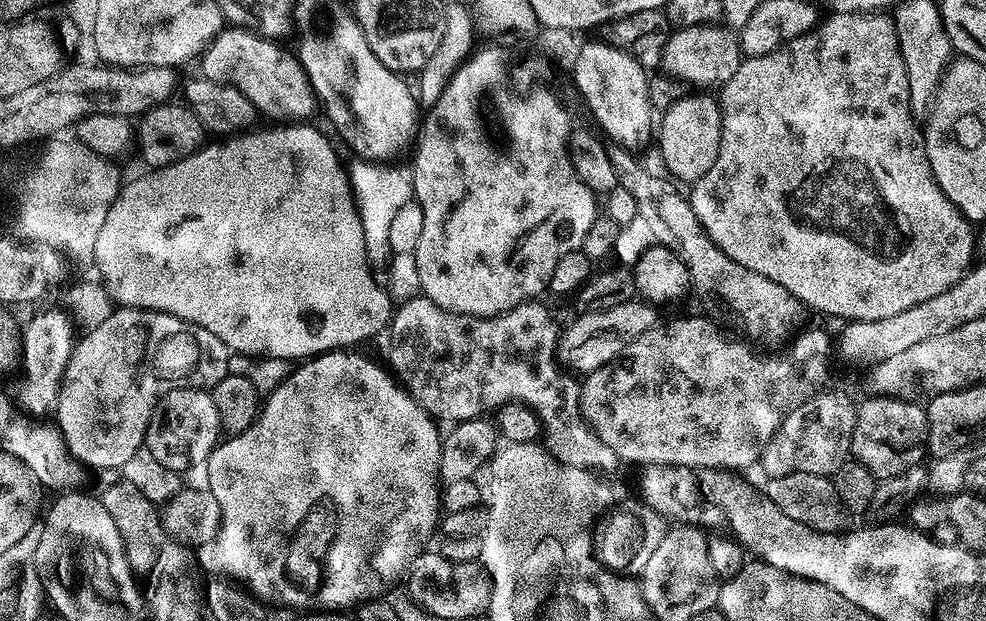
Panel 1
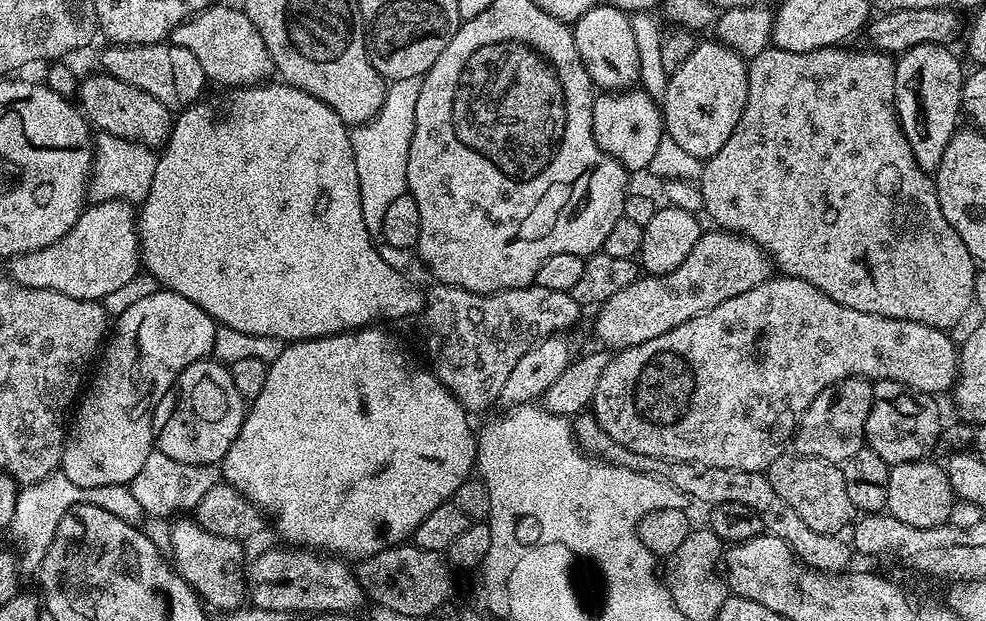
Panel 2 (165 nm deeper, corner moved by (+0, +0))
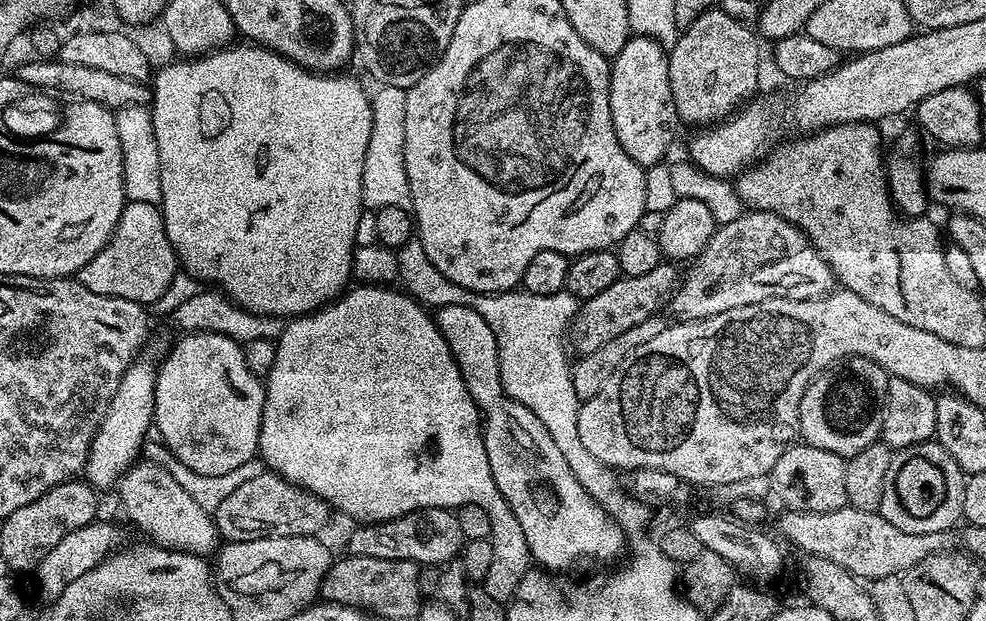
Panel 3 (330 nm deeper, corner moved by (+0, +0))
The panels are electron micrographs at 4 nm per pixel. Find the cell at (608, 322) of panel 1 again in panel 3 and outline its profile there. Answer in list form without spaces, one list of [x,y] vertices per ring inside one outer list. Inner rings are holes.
[[[745,211],[734,222],[719,225],[670,297],[677,321],[701,320],[738,306],[774,298],[813,300],[837,287],[830,266],[799,228],[773,212]]]

